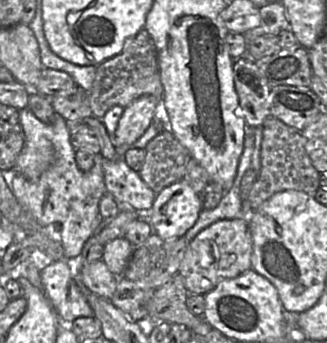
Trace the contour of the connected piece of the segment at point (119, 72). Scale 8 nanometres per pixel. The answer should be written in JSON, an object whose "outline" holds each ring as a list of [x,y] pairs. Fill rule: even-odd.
{"outline":[[[145,28],[132,37],[120,53],[97,66],[92,89],[89,92],[92,116],[101,119],[110,108],[114,106],[125,108],[144,95],[152,95],[163,100],[157,52]]]}

